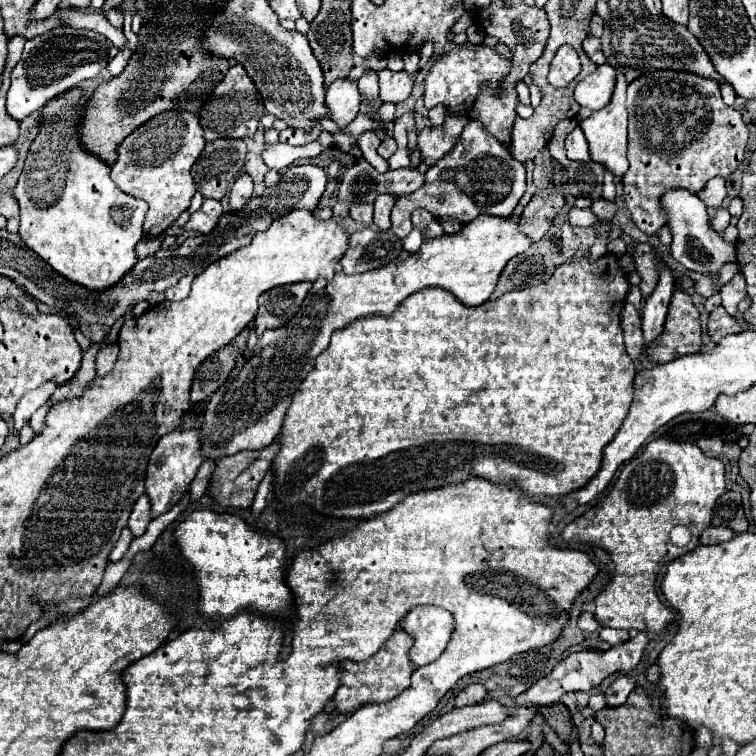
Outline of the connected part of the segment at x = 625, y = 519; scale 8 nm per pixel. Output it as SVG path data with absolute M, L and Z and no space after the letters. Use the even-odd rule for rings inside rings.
M655 438L643 448L639 456L635 456L623 466L611 492L603 496L601 502L597 502L585 514L575 518L571 524L567 524L567 528L561 534L563 542L597 544L609 550L609 554L613 554L615 564L619 566L613 582L607 586L607 590L603 590L595 598L595 618L601 626L623 628L623 630L635 628L635 630L647 632L651 640L657 640L659 636L667 632L667 626L679 618L679 612L675 612L665 602L661 602L659 592L657 592L657 576L665 564L687 554L699 544L699 536L705 528L711 526L711 514L713 514L715 502L723 492L725 492L725 466L719 458L705 456L699 450L699 446L693 442L675 442L667 438ZM675 526L687 526L691 532L691 540L683 548L675 546L669 538Z

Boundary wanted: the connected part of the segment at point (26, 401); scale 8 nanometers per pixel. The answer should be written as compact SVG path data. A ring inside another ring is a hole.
M47 382L47 384L43 384L41 388L25 394L25 396L19 400L19 404L17 404L17 410L15 410L15 416L13 416L13 426L15 426L17 430L21 430L21 428L31 420L33 412L35 412L37 408L41 408L41 406L49 400L49 396L51 396L53 392L55 392L55 384L49 384L49 382Z

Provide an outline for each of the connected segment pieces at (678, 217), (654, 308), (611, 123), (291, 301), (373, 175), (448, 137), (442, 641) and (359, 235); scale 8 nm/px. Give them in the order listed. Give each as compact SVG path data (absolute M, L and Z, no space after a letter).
M669 190L663 198L663 208L669 214L667 226L671 228L673 242L671 242L671 254L673 258L683 264L687 270L717 276L721 266L727 262L735 262L735 244L725 242L715 230L707 224L707 208L699 196L691 196L687 190Z
M663 268L655 292L645 300L645 306L643 306L641 330L643 330L643 338L647 346L653 344L663 332L671 296L673 296L673 274L667 268Z
M617 74L615 92L613 92L613 98L611 98L609 106L605 106L599 112L593 112L587 120L581 120L581 124L579 124L583 134L585 134L585 138L587 138L591 160L603 164L617 178L625 176L625 172L629 170L629 162L627 162L627 108L625 108L625 92L627 92L627 80L625 80L625 76Z
M297 282L297 284L277 286L265 292L259 298L259 312L255 318L257 336L261 336L263 330L267 328L279 328L289 318L293 318L293 314L301 308L301 302L307 296L309 288L311 282Z
M359 158L357 164L347 168L341 176L339 184L339 200L367 202L373 204L377 194L391 196L407 196L421 188L425 182L425 174L417 168L401 168L379 174L365 158Z
M447 114L443 126L431 126L431 128L425 128L423 132L419 132L417 142L421 148L423 162L427 162L431 166L437 160L441 160L445 156L445 152L449 152L453 148L453 144L457 142L457 136L461 134L461 130L465 128L467 122L469 122L469 118L465 118L465 116Z
M417 606L403 618L401 628L415 640L409 650L411 662L425 666L445 650L453 634L453 616L437 606Z
M367 226L351 234L347 252L341 258L345 274L357 274L381 268L393 262L403 252L403 242L393 236L393 230Z

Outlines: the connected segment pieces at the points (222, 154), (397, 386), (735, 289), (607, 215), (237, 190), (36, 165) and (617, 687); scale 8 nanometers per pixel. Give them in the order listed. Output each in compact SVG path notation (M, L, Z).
M221 138L215 142L207 142L203 154L193 164L193 178L197 182L197 190L205 198L221 200L227 186L245 164L245 152L247 148L243 140Z
M609 252L595 262L589 260L587 254L579 260L567 260L555 268L553 276L547 282L529 288L531 290L505 292L501 298L487 300L477 308L461 304L451 292L445 292L443 288L423 288L405 298L397 306L397 312L393 316L365 316L363 320L355 320L353 324L347 324L345 328L333 332L329 348L321 352L321 356L317 356L313 370L295 392L293 402L285 414L283 428L277 436L279 452L271 462L271 470L275 474L273 492L277 496L277 502L281 504L277 512L291 514L289 502L303 502L305 506L331 518L371 518L375 514L391 510L393 504L401 502L405 496L417 490L463 482L471 476L483 476L491 482L517 480L523 492L549 498L567 496L583 488L601 468L603 448L615 438L633 398L635 366L625 352L621 328L621 310L629 292L629 280L617 256Z
M735 274L731 282L727 282L721 290L721 298L723 298L723 308L735 316L737 314L737 304L745 298L747 290L745 290L745 278L741 274Z
M601 198L601 200L595 200L595 202L593 202L591 210L593 210L601 220L611 220L611 218L615 216L615 212L617 212L617 202L609 202L609 200Z
M243 174L231 188L227 212L239 212L251 198L253 198L253 180L249 178L249 174Z
M67 90L63 96L53 98L43 108L39 134L27 154L21 178L15 186L15 196L21 206L19 236L23 242L63 278L97 292L117 284L135 266L135 246L143 240L147 204L145 200L133 198L119 190L117 184L109 178L109 166L79 144L75 124L81 118L85 104L87 98L81 98L81 90Z
M622 675L617 678L605 692L607 706L617 707L624 704L635 686L636 680L632 676Z

